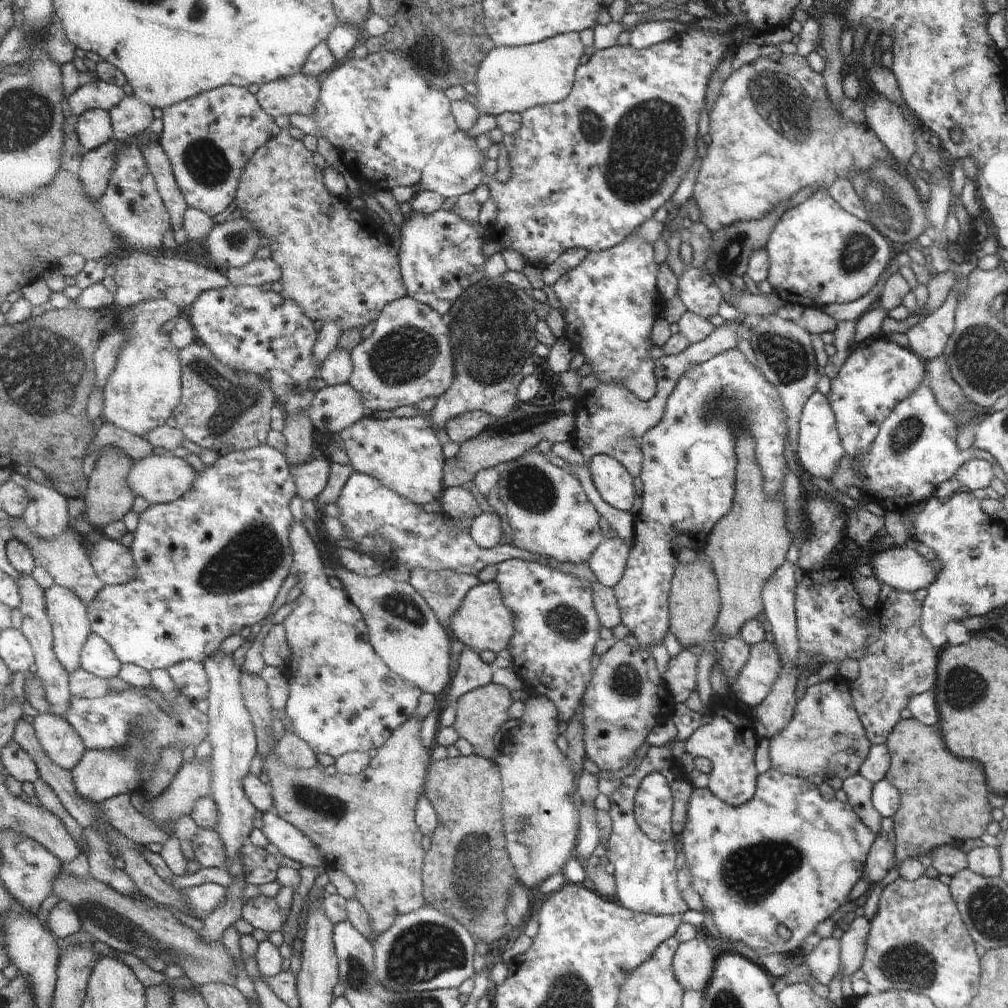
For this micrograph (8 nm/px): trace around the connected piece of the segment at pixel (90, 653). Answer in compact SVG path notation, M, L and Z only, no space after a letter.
M91 633L82 652L82 668L108 679L119 677L123 663L113 647L97 633Z

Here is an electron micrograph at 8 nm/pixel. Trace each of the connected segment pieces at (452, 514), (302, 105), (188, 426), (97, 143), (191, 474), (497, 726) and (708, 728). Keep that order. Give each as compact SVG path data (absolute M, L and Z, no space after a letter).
M465 487L445 489L441 498L442 508L451 519L473 519L481 513L479 502Z
M299 74L289 78L280 78L259 88L255 94L261 106L275 116L288 116L316 113L321 94L321 85L317 77Z
M199 340L180 349L180 361L184 368L184 385L181 404L175 409L173 417L187 439L200 447L218 452L221 457L268 444L268 434L272 430L271 420L277 415L278 404L274 388L268 378L260 374L241 372L229 365L224 365L209 346Z
M103 109L88 110L82 114L75 124L75 132L79 141L87 151L95 150L115 140L112 116Z
M180 453L170 456L151 455L139 460L134 460L134 467L128 476L128 483L137 496L143 497L150 505L159 503L172 503L192 489L192 484L198 472L184 460Z
M491 683L484 687L469 691L459 698L455 707L457 718L452 725L459 736L470 742L474 748L474 753L483 758L495 761L501 750L495 746L495 736L500 732L501 726L509 720L509 710L513 706L513 696L506 686L499 686Z
M711 696L707 723L699 725L693 736L686 741L685 751L693 757L706 758L712 769L708 774L706 788L729 806L743 805L753 798L755 788L755 768L753 768L753 750L755 742L753 722L743 712L739 714L737 708L723 704L719 699Z

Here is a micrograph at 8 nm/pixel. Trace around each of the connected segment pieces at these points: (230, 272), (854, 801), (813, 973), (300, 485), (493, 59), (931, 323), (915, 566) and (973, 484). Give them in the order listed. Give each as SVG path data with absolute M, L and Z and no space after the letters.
M273 258L259 259L248 262L239 268L220 270L233 285L253 285L261 287L267 282L280 282L282 270Z
M857 774L843 779L841 788L846 794L846 802L858 819L874 835L879 833L882 816L873 808L870 799L872 784Z
M831 936L824 938L809 954L802 954L802 963L809 968L809 976L821 984L829 984L838 973L840 942Z
M318 452L306 464L291 466L296 489L302 499L315 502L328 485L331 465L328 457Z
M577 31L563 33L538 43L496 47L488 52L476 76L477 95L472 98L480 114L524 113L536 106L564 101L576 84L577 67L585 44Z
M952 287L945 300L933 312L904 332L910 350L923 362L942 356L945 343L952 333L956 301L955 287Z
M905 546L883 550L871 556L874 578L903 592L927 588L936 577L937 568L913 549Z
M980 458L969 459L953 473L949 480L938 484L931 496L944 500L955 492L983 489L989 486L993 477L991 465L988 462Z

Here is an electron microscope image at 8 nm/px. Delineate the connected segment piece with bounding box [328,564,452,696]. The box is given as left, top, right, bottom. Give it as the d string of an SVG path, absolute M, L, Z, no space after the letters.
M341 566L337 569L331 568L329 574L337 576L344 584L345 590L350 594L352 601L364 614L368 623L371 638L375 650L384 658L390 667L405 680L414 682L424 692L433 695L444 695L452 680L451 674L451 643L452 638L446 628L440 623L428 600L410 582L397 581L389 575L366 577L350 571Z

